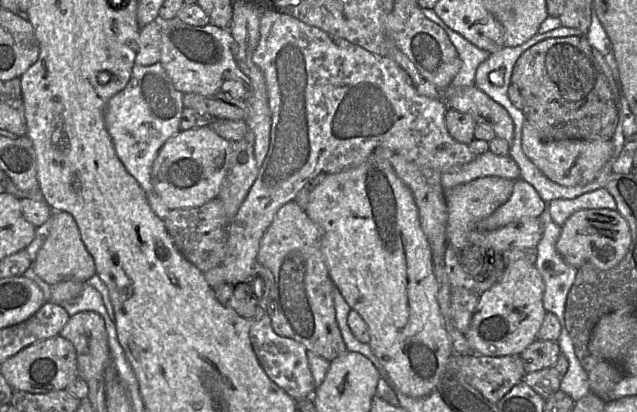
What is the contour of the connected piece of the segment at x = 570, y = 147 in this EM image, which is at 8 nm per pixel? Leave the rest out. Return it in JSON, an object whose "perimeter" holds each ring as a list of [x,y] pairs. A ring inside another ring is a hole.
{"perimeter":[[[525,119],[521,144],[527,158],[550,180],[566,186],[585,185],[593,181],[613,152],[612,140],[545,141]]]}

